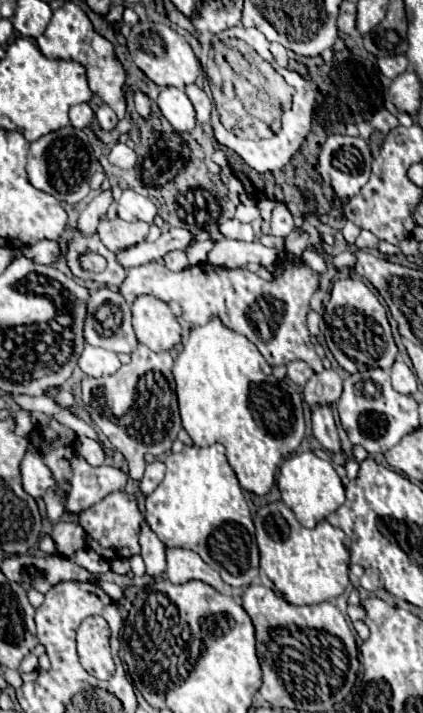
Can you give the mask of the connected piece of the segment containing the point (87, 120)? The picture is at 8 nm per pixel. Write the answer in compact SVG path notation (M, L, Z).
M81 103L81 105L71 107L69 119L71 119L71 125L73 125L73 127L77 127L77 129L87 129L87 127L91 127L91 123L93 123L93 119L95 119L95 113L93 113L93 109L91 109L87 103Z

